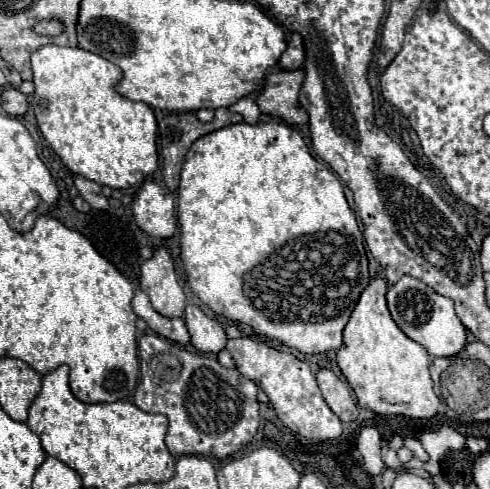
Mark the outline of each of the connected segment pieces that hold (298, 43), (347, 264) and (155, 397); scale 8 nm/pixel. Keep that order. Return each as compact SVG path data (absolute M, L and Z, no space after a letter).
M291 34L287 40L287 48L279 58L279 68L283 70L299 70L303 66L305 52L303 52L303 40L299 34Z
M241 122L231 124L221 130L215 130L207 136L201 136L193 142L185 156L185 164L181 170L181 182L177 189L177 217L181 238L181 260L187 272L187 282L195 296L199 296L215 314L225 316L233 322L249 324L255 332L275 338L303 354L321 354L327 350L337 350L343 344L343 328L351 318L351 312L359 300L359 294L369 284L367 270L367 254L363 246L363 234L357 226L355 214L351 212L341 180L325 166L319 164L311 154L303 138L283 122L259 122L255 126Z
M147 332L139 340L139 366L141 366L141 382L135 392L135 404L143 412L165 414L169 418L169 432L165 436L165 444L171 454L199 454L211 458L229 458L239 452L259 428L259 386L249 378L239 378L235 368L225 368L217 362L215 356L191 354L177 342L171 342L155 332Z

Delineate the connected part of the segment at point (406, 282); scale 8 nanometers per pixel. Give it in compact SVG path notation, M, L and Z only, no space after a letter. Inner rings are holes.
M403 276L397 284L393 284L387 292L387 306L389 306L389 312L395 320L395 324L415 342L419 342L421 346L427 348L427 352L431 356L457 356L465 344L467 344L467 330L465 326L461 324L461 320L457 318L455 314L455 308L453 308L453 300L445 298L427 288L425 284L421 284L419 280L411 278L411 276ZM427 300L432 303L432 312L423 312L423 314L417 314L415 306L425 302Z

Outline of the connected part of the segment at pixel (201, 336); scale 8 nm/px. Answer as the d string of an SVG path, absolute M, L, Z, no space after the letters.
M189 304L185 308L185 326L191 336L191 344L205 354L217 354L225 348L227 334L223 332L221 322L215 318L209 318L199 306Z

